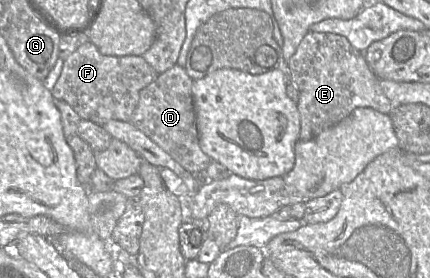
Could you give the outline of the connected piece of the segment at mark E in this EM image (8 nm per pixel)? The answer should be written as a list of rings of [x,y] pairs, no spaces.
[[[309,31],[289,60],[291,80],[299,91],[300,140],[311,140],[348,117],[356,108],[371,108],[383,114],[392,111],[380,79],[368,66],[364,53],[334,33]]]

